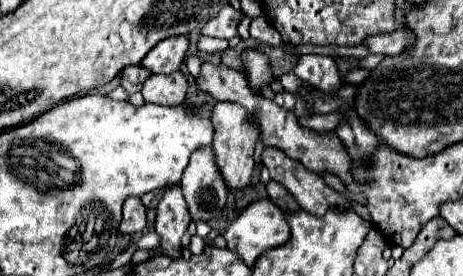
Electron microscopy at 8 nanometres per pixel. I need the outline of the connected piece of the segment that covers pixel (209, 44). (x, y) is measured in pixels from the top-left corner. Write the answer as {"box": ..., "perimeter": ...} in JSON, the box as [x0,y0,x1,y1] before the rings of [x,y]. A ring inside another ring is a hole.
{"box":[199,35,229,53],"perimeter":[[[205,35],[199,37],[199,49],[207,51],[207,53],[215,53],[215,51],[225,51],[229,47],[229,43],[225,39],[209,39]]]}

